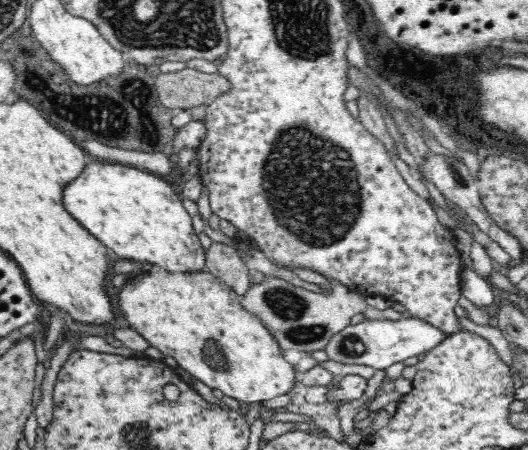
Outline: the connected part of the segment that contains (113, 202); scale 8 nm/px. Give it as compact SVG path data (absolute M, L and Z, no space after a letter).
M90 159L86 169L64 189L64 207L118 257L150 263L166 272L206 270L206 249L192 226L183 197L160 175L138 168Z

